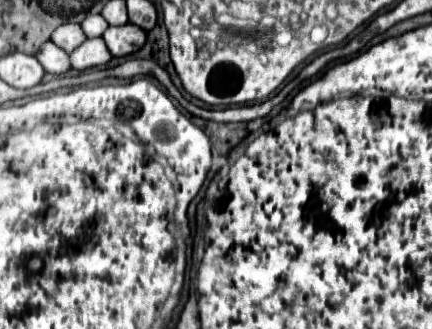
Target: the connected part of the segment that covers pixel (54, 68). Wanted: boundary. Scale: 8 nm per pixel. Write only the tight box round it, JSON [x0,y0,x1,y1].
[36,42,72,76]

